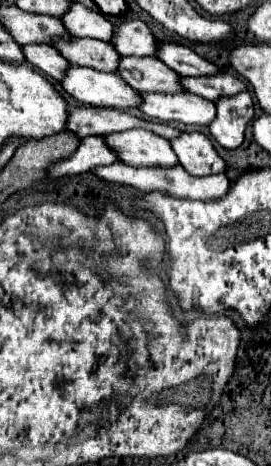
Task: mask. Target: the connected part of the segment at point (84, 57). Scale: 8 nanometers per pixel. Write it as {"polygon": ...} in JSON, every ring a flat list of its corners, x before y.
{"polygon":[[71,37,55,41,53,47,57,47,71,65,83,65,107,73,115,73,115,65,119,65,119,53,115,53,105,41]]}

